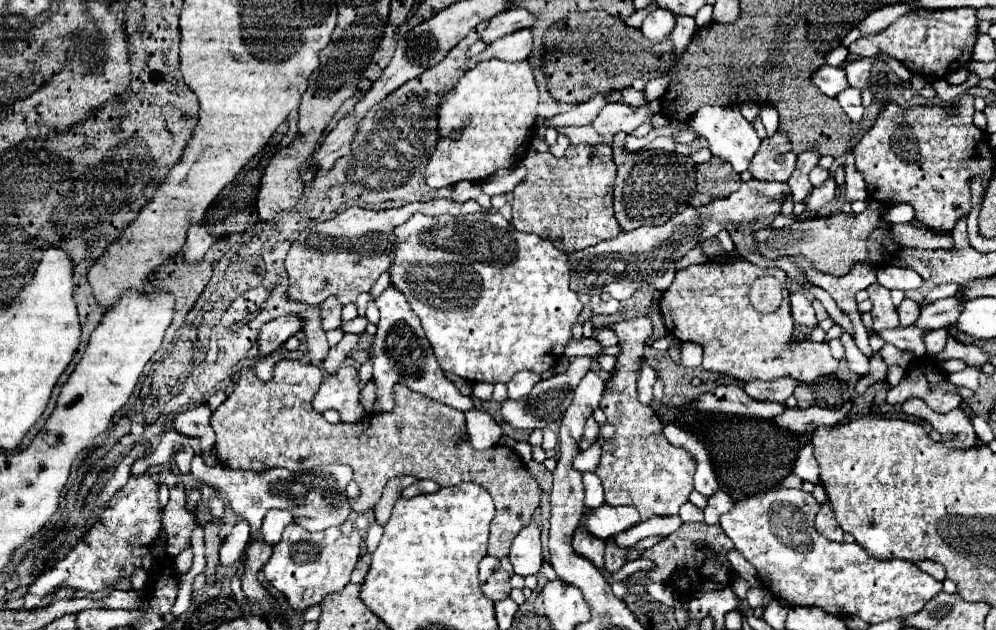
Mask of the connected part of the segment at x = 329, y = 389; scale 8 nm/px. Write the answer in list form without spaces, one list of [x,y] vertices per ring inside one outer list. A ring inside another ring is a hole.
[[[341,367],[339,373],[327,375],[313,399],[315,411],[323,413],[325,409],[337,409],[343,421],[359,421],[365,411],[359,407],[359,391],[361,391],[359,369]]]

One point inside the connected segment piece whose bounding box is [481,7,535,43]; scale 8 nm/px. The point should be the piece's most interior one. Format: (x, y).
(512, 19)

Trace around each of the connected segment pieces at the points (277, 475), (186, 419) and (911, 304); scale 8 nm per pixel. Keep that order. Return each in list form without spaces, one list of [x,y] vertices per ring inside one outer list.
[[[195,455],[191,461],[191,473],[201,483],[227,497],[233,513],[249,523],[251,533],[261,529],[263,517],[269,509],[287,509],[293,519],[307,531],[325,531],[329,527],[341,527],[351,515],[349,497],[345,491],[347,485],[353,481],[353,469],[345,465],[317,465],[305,471],[269,469],[265,473],[245,473],[233,471],[221,463],[211,467],[199,455]]]
[[[199,405],[185,413],[179,413],[173,421],[173,427],[187,437],[199,438],[200,449],[203,452],[212,447],[216,439],[215,432],[209,425],[209,417],[211,417],[209,405]]]
[[[905,297],[903,299],[903,303],[897,307],[897,313],[899,313],[899,319],[901,319],[901,325],[903,327],[909,327],[909,325],[913,325],[915,321],[917,321],[917,317],[919,317],[919,303],[915,301],[915,299],[909,299],[909,297]]]

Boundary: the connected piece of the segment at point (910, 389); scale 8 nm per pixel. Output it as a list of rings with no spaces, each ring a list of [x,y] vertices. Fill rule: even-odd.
[[[913,359],[905,377],[897,387],[891,387],[887,393],[887,403],[905,403],[907,399],[919,397],[923,399],[933,411],[949,413],[951,409],[963,403],[961,395],[957,393],[957,385],[945,379],[945,371],[937,367],[937,363],[927,359]]]

